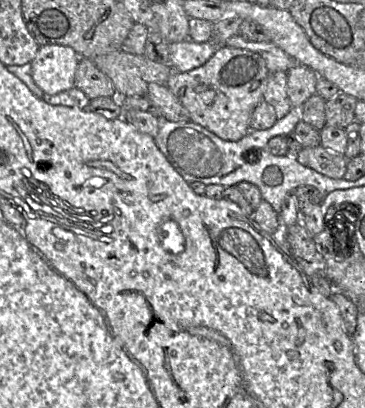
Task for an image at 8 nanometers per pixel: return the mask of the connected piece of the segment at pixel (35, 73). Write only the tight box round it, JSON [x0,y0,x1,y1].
[30,46,80,95]

